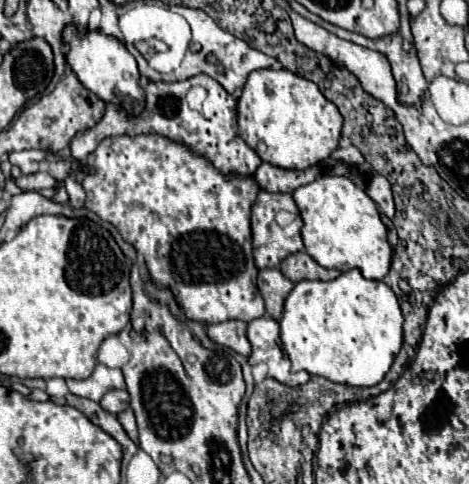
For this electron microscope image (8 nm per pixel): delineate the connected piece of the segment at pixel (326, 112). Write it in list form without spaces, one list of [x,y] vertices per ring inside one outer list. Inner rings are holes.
[[[255,70],[237,102],[239,134],[263,162],[285,170],[305,170],[327,160],[339,146],[343,118],[317,84],[289,70]]]

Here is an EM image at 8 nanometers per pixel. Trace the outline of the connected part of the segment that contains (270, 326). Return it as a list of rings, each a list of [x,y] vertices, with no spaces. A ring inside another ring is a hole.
[[[273,318],[251,320],[247,328],[247,336],[253,346],[253,354],[249,356],[251,366],[265,362],[269,366],[269,376],[287,386],[299,386],[309,380],[309,374],[305,372],[297,372],[297,374],[291,372],[289,356],[285,356],[285,350],[281,348],[277,320]]]

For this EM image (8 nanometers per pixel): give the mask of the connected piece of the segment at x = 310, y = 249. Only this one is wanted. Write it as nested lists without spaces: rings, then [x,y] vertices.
[[[325,174],[315,182],[297,188],[293,198],[303,218],[301,238],[305,250],[317,264],[341,272],[359,268],[367,280],[381,280],[389,272],[393,248],[387,242],[387,228],[381,222],[379,208],[349,176]]]

